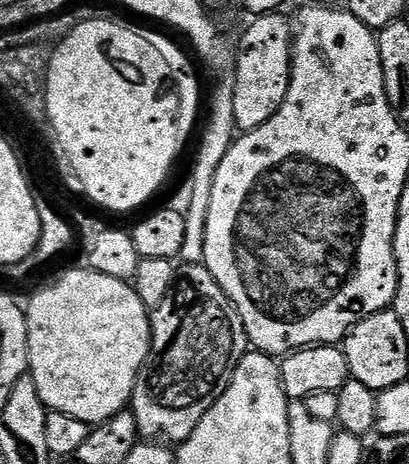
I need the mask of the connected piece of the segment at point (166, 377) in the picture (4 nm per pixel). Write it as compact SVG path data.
M203 263L179 266L172 293L162 299L157 309L151 310L150 320L152 345L148 348L148 360L136 377L130 408L134 419L138 419L138 431L143 440L179 443L188 438L190 431L198 427L202 415L206 415L206 411L218 403L226 387L230 387L230 379L240 360L249 352L250 342L238 311Z

